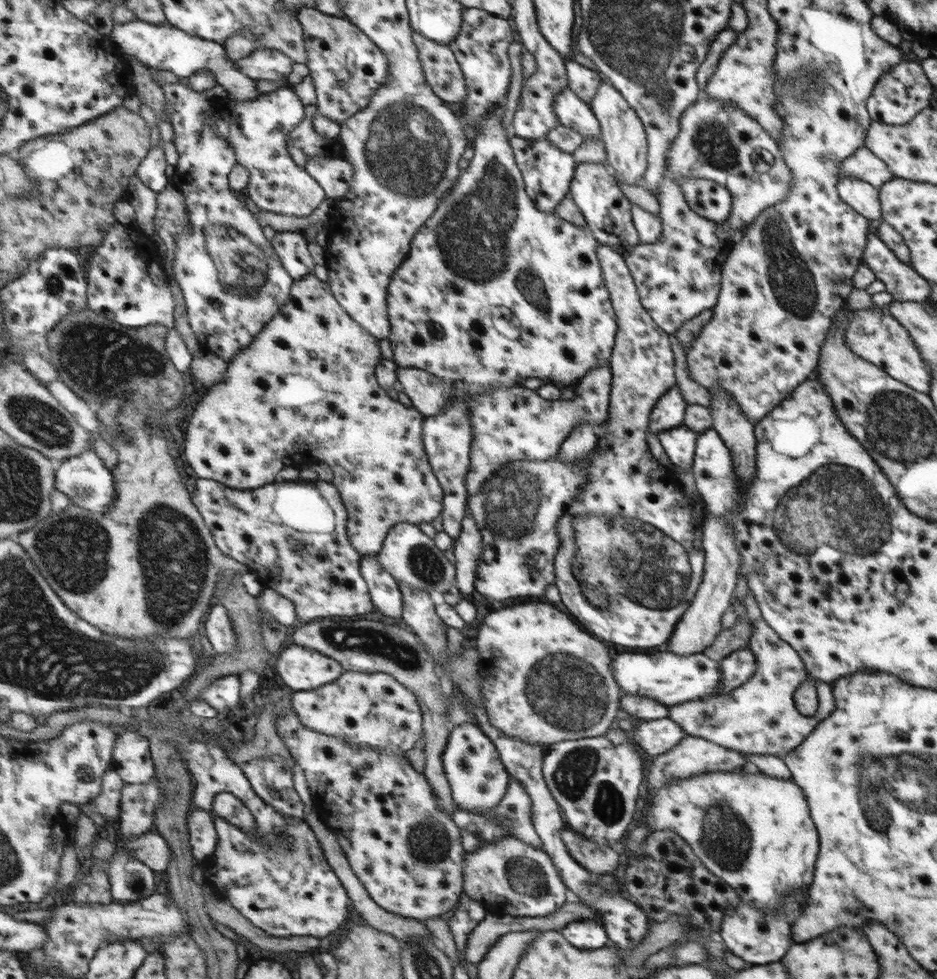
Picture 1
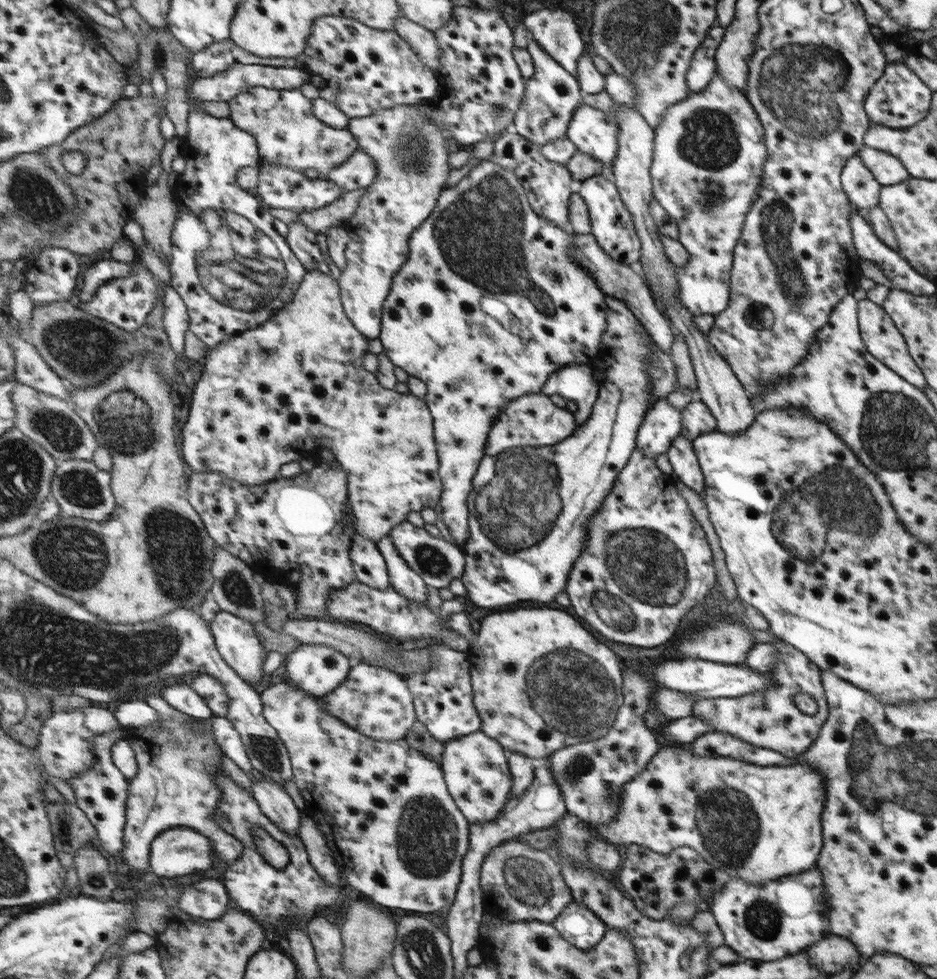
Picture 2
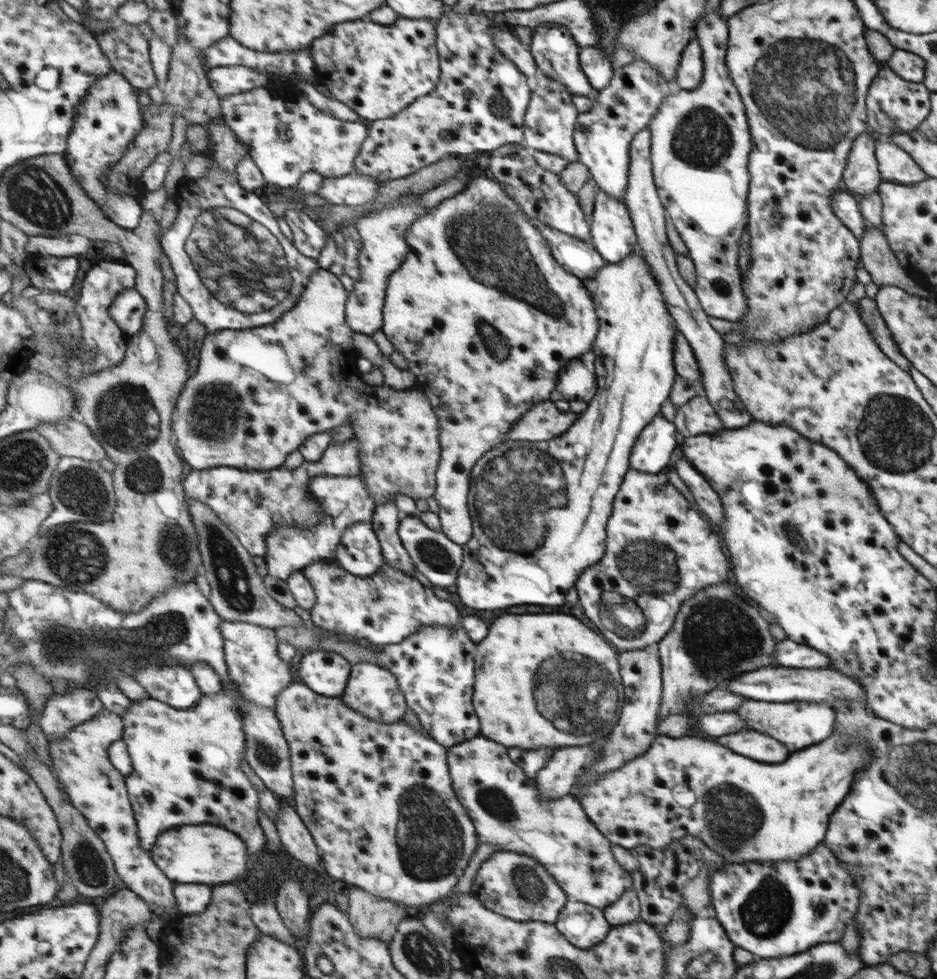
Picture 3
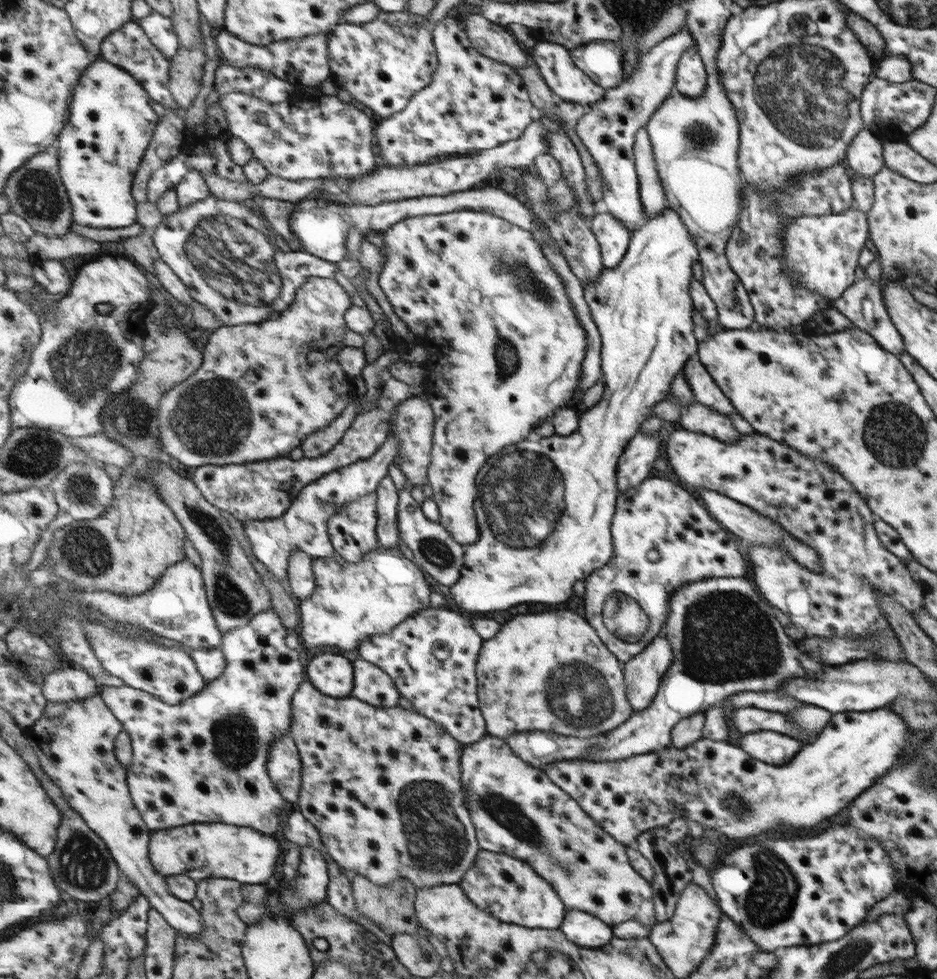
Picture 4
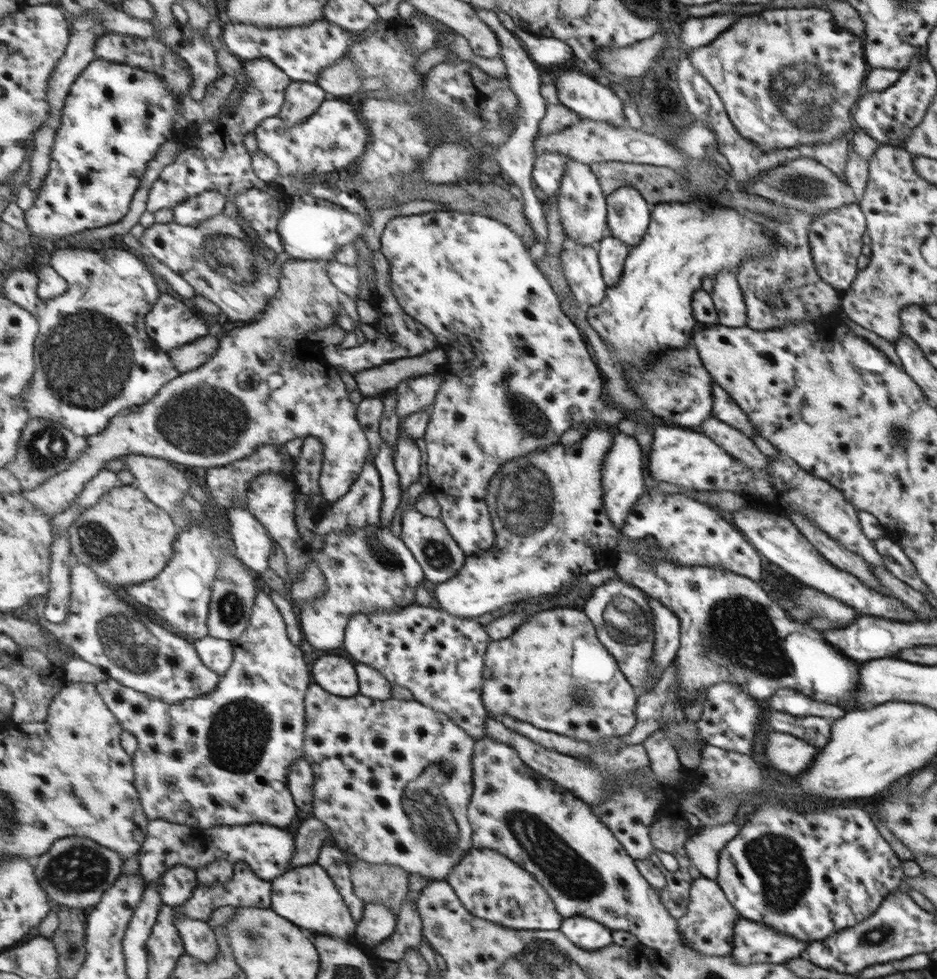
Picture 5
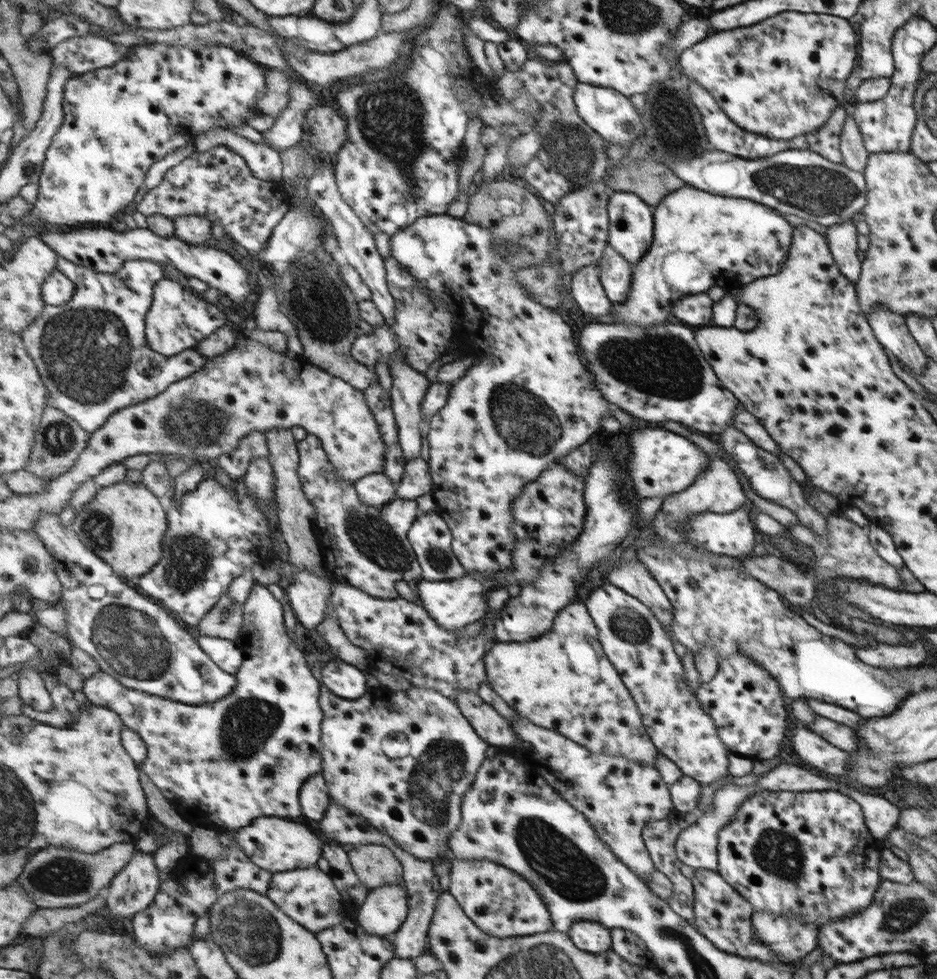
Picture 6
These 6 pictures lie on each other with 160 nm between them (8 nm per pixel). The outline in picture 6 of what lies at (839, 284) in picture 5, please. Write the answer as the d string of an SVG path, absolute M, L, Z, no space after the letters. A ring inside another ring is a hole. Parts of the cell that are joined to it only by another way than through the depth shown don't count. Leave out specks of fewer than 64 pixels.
M844 220L839 224L827 226L827 228L826 241L838 269L850 281L857 281L860 276L859 260L855 256L855 248L857 248L855 226L851 221Z

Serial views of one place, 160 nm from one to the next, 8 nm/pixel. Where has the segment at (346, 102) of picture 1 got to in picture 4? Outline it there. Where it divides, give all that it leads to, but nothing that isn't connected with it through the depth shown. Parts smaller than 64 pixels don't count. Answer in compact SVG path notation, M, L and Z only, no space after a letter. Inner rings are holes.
M384 12L365 24L340 22L329 32L329 66L333 78L353 98L387 119L404 110L416 92L432 83L439 68L434 40L435 24L417 13Z

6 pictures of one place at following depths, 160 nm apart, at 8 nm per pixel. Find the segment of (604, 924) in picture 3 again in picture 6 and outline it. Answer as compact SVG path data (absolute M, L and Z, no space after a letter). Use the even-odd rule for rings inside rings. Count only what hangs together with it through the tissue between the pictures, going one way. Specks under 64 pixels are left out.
M578 921L566 934L578 950L591 955L603 954L611 948L611 930L595 921Z

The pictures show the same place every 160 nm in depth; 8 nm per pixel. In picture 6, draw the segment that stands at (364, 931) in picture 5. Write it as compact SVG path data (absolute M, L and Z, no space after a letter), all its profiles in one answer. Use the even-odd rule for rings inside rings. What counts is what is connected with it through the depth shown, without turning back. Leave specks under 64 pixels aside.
M405 883L389 884L381 886L381 888L375 888L375 890L370 891L366 902L358 910L357 922L363 925L366 931L372 935L381 936L381 938L391 936L404 926L407 917L409 917L407 897L409 897L409 894L407 894Z

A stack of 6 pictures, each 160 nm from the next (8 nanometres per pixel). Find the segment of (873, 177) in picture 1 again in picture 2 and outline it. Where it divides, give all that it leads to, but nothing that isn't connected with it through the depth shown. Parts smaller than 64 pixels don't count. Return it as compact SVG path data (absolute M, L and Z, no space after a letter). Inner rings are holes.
M860 148L857 152L861 162L872 172L874 179L883 186L895 185L908 180L910 174L897 157L879 149Z

